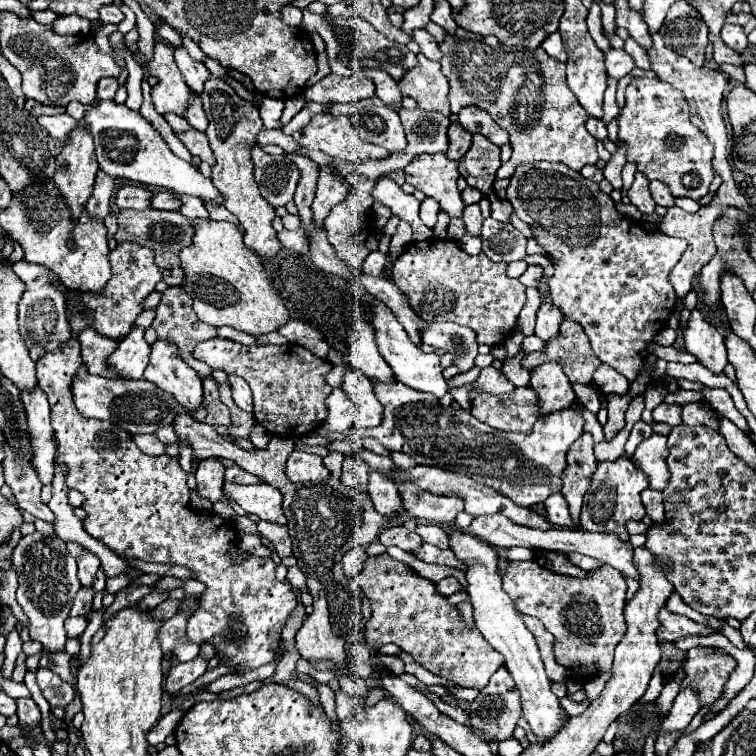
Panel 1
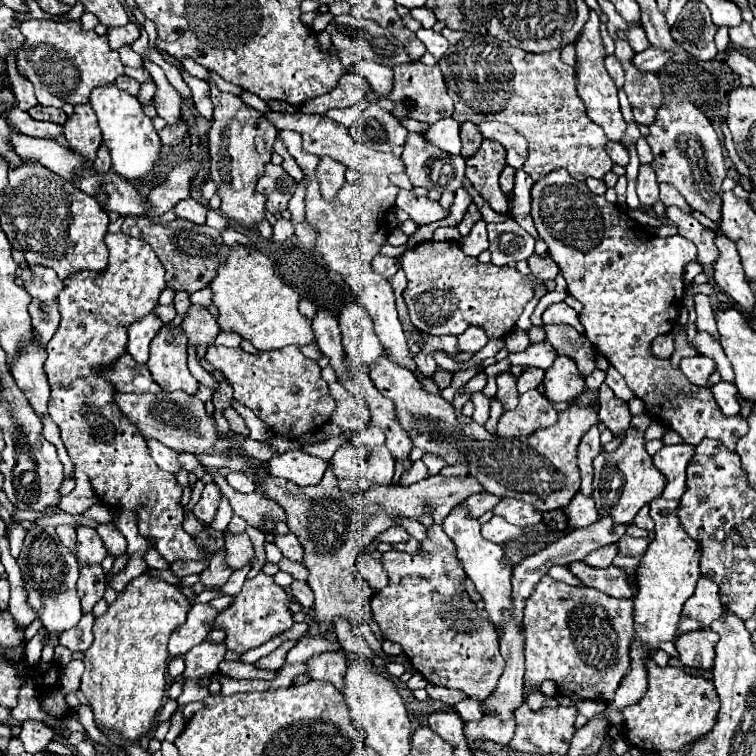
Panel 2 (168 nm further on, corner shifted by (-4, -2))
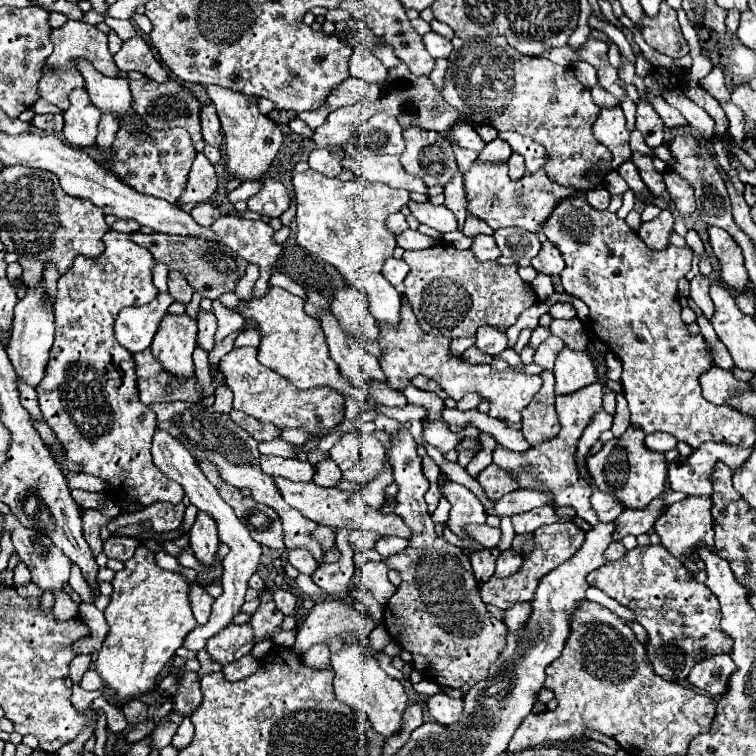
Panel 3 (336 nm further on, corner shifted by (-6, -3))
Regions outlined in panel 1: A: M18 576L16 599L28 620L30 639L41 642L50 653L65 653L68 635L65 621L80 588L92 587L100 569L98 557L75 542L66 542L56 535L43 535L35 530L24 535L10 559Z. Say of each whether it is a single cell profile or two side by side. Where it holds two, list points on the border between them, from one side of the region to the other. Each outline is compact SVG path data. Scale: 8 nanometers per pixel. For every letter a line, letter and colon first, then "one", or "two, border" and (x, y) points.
A: two, border (66, 542), (67, 553), (76, 562), (76, 577), (81, 587)

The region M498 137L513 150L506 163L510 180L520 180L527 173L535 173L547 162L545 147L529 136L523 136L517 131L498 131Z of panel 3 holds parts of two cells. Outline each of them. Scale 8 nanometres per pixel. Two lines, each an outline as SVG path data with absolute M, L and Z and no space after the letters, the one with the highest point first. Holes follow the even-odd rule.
M498 131L498 137L511 146L513 152L523 156L525 169L529 174L542 169L547 162L545 147L533 141L529 136L523 136L517 131Z
M513 152L509 160L507 160L508 176L510 180L520 180L528 172L525 169L523 156Z

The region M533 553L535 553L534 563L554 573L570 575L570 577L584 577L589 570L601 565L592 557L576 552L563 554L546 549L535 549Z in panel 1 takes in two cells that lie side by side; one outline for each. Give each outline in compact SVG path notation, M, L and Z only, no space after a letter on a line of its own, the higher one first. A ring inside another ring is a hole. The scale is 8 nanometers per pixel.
M535 549L533 553L535 553L534 563L549 569L549 571L554 571L554 573L570 575L570 577L584 577L588 572L573 566L571 561L567 559L566 554L546 549Z
M569 552L566 554L567 559L571 561L573 566L576 566L576 568L588 571L591 569L596 569L596 567L600 566L601 563L599 563L596 560L593 560L592 557L583 555L581 553L576 552Z

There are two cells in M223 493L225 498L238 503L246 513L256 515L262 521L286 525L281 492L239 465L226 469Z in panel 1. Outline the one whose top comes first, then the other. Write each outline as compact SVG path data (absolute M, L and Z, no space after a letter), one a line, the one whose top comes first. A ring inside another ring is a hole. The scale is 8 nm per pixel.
M233 465L225 471L225 481L238 485L251 485L258 484L261 482L260 477L252 475L239 467L239 465Z
M225 481L225 498L238 503L246 513L259 517L262 521L286 525L282 509L281 492L265 482L251 485L238 485Z

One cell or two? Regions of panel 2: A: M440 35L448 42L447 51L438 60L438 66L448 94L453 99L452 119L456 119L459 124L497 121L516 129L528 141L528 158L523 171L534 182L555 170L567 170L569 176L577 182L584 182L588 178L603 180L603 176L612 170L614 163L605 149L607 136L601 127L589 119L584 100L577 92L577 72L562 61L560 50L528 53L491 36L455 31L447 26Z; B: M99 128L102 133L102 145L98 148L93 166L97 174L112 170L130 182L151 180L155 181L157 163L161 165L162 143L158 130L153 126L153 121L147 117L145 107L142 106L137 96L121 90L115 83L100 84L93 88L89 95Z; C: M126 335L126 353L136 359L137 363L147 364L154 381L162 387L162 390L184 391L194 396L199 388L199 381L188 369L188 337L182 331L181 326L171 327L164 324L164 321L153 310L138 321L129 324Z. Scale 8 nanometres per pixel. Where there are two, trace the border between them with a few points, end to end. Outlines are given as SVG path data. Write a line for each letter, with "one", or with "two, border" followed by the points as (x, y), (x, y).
A: one
B: two, border (102, 144), (109, 149), (112, 169)
C: two, border (164, 324), (149, 343), (147, 363)

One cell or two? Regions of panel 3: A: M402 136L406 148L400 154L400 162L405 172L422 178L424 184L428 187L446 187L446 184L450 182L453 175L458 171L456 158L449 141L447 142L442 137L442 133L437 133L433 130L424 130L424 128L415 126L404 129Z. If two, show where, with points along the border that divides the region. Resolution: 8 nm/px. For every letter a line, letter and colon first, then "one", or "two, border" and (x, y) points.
A: one

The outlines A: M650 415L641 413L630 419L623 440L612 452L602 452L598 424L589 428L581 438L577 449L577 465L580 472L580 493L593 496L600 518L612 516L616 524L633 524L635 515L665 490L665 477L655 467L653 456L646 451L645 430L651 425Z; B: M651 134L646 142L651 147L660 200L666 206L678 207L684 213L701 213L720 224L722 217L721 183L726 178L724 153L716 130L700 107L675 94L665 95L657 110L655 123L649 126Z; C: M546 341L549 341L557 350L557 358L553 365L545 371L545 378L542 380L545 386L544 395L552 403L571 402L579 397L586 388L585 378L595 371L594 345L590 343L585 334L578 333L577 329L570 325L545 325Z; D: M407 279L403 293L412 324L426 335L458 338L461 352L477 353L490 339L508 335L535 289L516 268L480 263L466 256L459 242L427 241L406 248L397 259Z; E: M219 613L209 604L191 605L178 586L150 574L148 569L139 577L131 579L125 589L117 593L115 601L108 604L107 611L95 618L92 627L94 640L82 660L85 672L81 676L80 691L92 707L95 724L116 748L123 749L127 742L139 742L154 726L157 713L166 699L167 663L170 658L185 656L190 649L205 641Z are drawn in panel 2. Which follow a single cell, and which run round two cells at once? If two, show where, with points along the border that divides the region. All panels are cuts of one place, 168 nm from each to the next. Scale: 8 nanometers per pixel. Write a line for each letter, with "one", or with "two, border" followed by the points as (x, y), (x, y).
A: two, border (601, 451), (592, 460), (592, 495)
B: two, border (659, 184), (661, 182), (668, 182), (692, 209)
C: two, border (558, 355), (568, 355), (584, 378)
D: two, border (457, 337), (469, 326), (475, 325), (480, 326), (489, 339)
E: two, border (192, 605), (184, 621), (169, 637), (167, 651), (170, 657)

